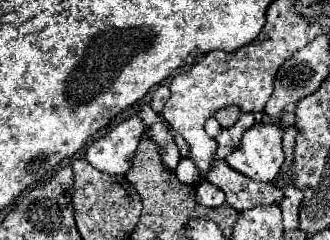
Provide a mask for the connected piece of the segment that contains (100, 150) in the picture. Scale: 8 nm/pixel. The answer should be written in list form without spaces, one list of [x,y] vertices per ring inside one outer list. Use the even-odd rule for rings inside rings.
[[[132,116],[92,142],[92,146],[86,150],[86,160],[102,172],[126,174],[132,166],[134,150],[140,142],[142,132],[142,120],[138,116]]]

